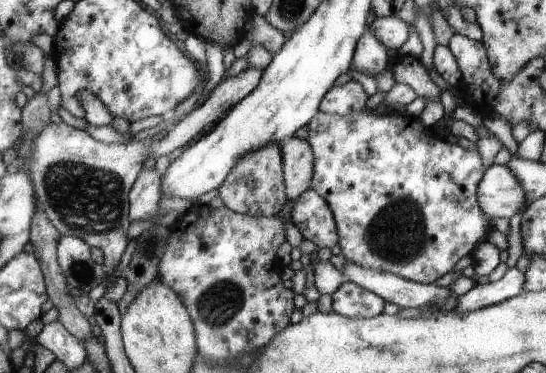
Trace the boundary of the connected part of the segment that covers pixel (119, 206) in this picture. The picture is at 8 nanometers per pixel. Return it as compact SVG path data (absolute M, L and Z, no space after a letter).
M246 67L237 75L224 77L211 91L209 98L199 108L194 108L188 115L157 141L148 140L135 143L103 143L92 138L84 129L76 129L67 123L54 124L51 122L43 128L39 135L31 141L31 166L28 172L36 188L36 196L44 207L48 218L58 229L61 235L70 235L81 238L89 247L98 247L104 252L103 266L107 269L107 286L113 283L114 271L120 264L120 258L129 243L128 226L129 219L129 192L140 171L144 168L146 159L152 157L158 159L162 155L168 155L180 146L186 147L200 132L205 132L209 126L216 124L226 112L236 106L243 98L246 98L258 85L263 75L263 70L258 67Z

